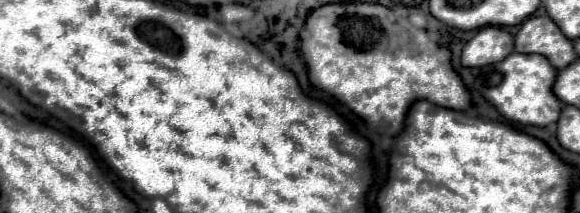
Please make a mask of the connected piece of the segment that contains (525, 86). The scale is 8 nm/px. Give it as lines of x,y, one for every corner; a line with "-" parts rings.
519,52
509,54
505,60
485,66
475,82
475,88
495,104
495,108
517,124
549,126
561,116
561,100
553,96
553,80
557,80
557,68
545,60
545,56
521,56

